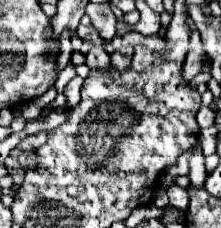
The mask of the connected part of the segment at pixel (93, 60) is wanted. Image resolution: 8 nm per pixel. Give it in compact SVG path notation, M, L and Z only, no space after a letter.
M91 46L91 50L87 52L87 62L89 68L105 68L109 70L111 62L109 62L109 54L103 46Z

